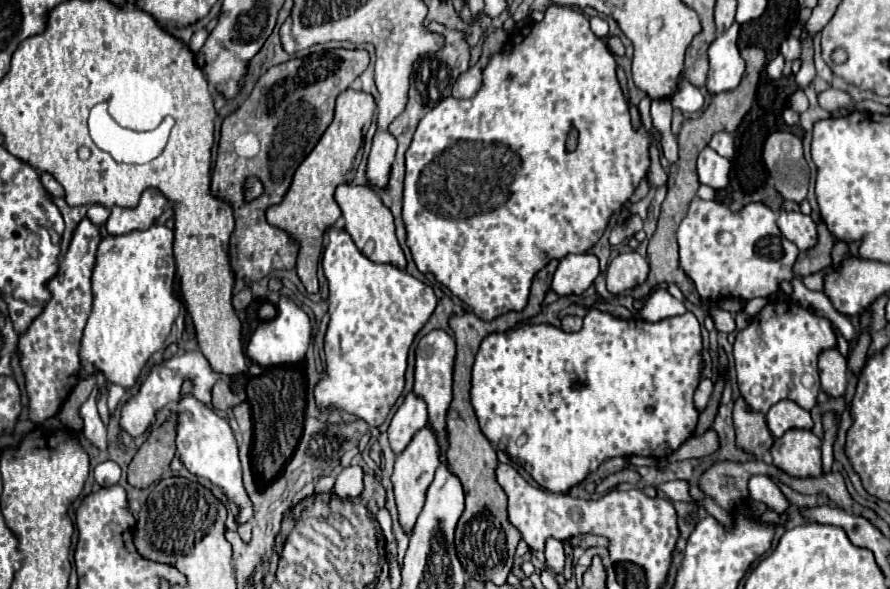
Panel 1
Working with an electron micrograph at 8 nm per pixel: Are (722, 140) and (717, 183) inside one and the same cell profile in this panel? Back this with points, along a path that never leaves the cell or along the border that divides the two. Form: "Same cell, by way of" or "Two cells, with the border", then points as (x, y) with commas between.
Two cells, with the border (709, 145), (717, 154), (731, 161)

